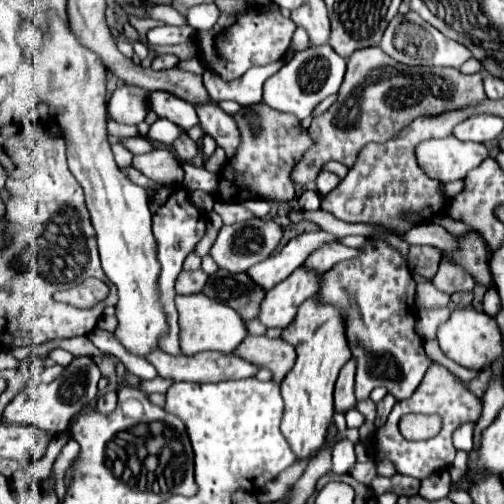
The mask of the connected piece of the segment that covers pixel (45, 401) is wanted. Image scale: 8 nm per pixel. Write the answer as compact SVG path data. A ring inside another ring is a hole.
M75 357L63 371L61 377L57 377L53 383L45 385L31 385L27 389L23 389L3 411L3 423L5 425L31 425L37 427L39 431L47 431L49 435L57 435L63 433L69 425L69 419L81 411L85 405L89 405L95 395L97 395L97 381L101 377L99 367L95 365L95 361L91 357Z

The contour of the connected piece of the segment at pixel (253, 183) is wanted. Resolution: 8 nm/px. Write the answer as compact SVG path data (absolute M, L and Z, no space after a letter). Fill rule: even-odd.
M263 101L237 111L233 119L239 127L241 143L235 155L225 163L225 167L219 173L219 187L215 197L225 203L241 203L247 199L265 199L277 203L291 201L295 197L291 171L295 163L299 163L303 153L315 145L309 131L301 125L299 119L295 119L295 115L275 111L267 107ZM231 187L235 189L233 199Z

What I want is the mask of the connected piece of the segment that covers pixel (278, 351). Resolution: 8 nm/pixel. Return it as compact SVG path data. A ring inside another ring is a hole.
M247 335L247 339L243 339L233 353L249 363L255 363L257 367L269 369L273 373L271 381L277 385L295 363L295 349L291 345L283 339L269 339L265 335Z

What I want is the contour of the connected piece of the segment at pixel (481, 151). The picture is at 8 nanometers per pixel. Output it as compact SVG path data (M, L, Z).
M455 135L443 139L429 139L419 143L415 151L419 167L435 181L465 179L465 175L481 165L487 149L481 143L459 141Z

